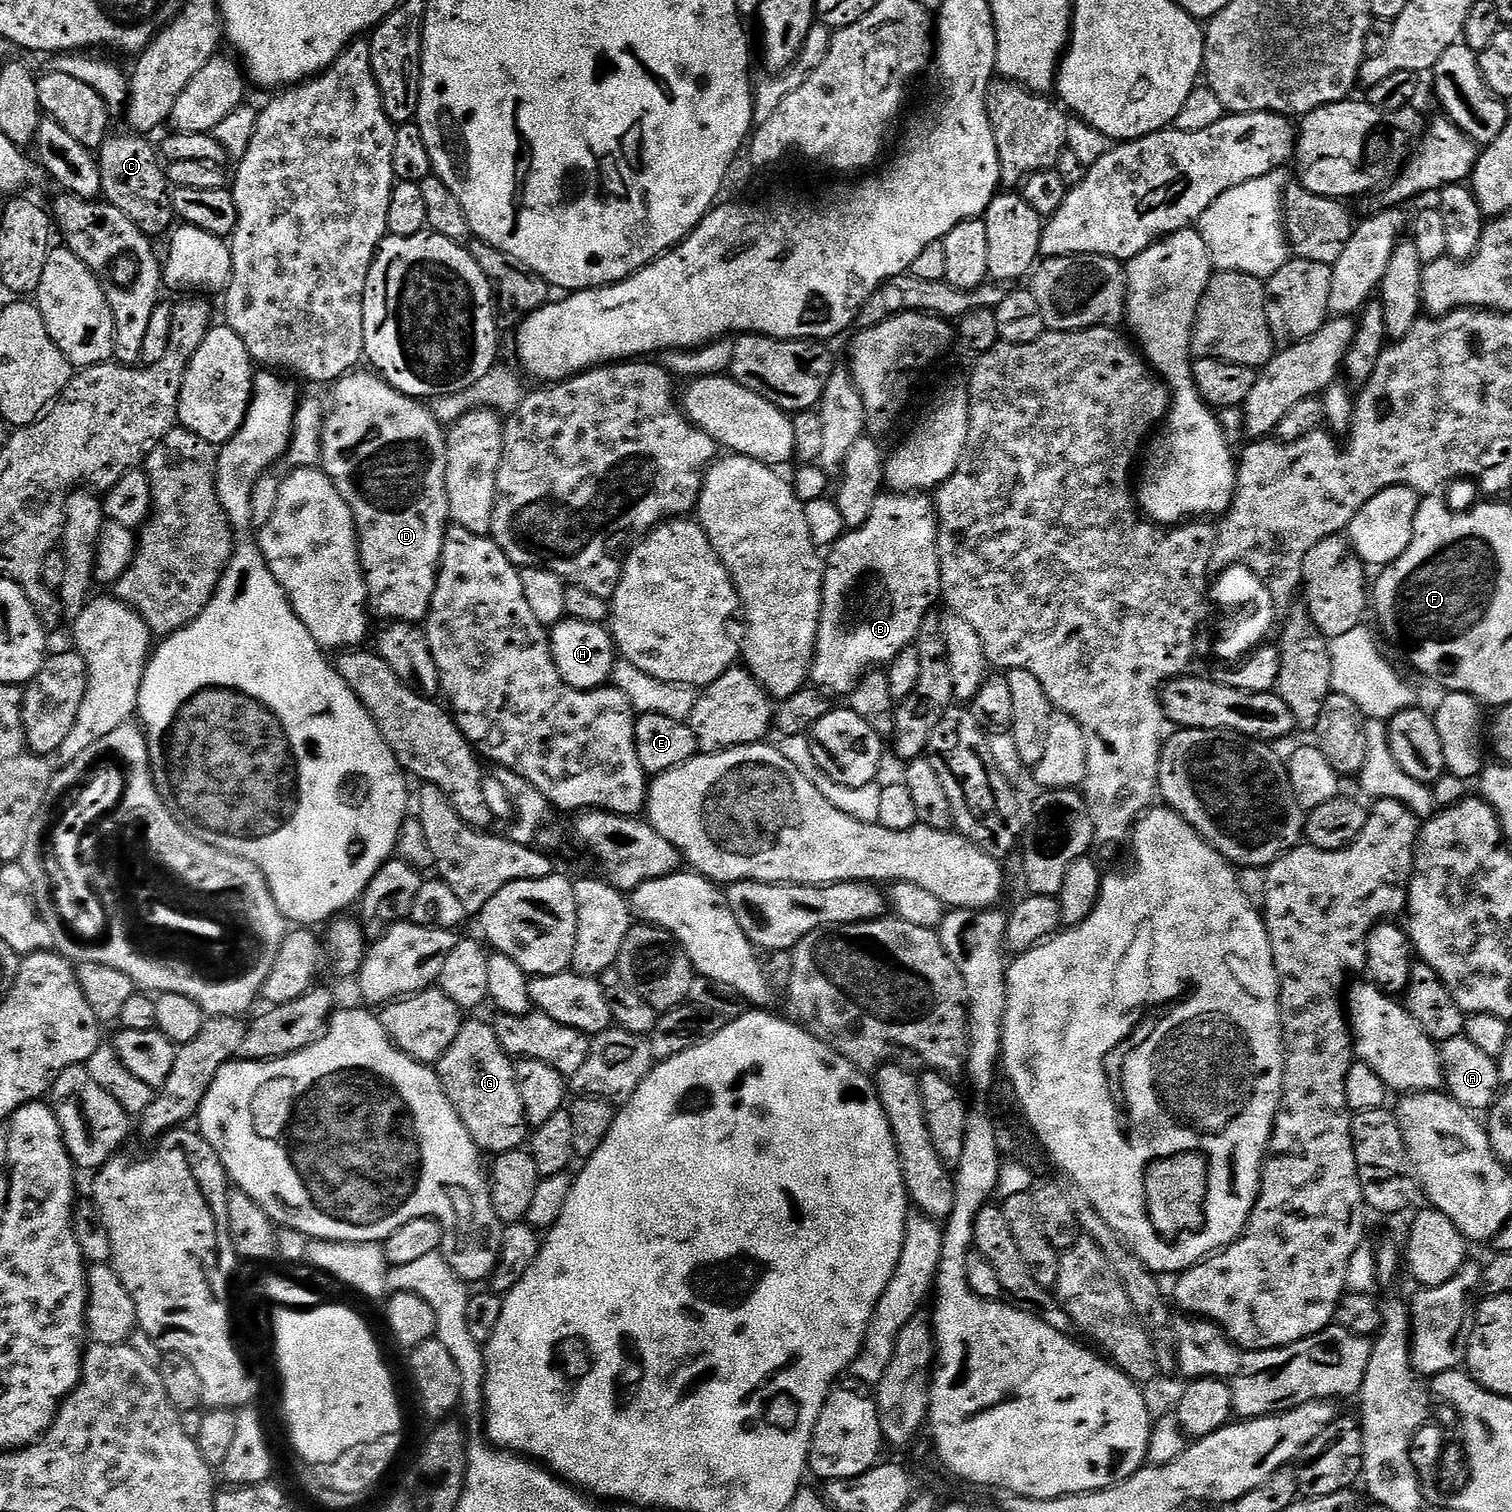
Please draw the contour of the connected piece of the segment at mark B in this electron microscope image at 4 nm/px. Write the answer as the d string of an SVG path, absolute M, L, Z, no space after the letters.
M885 491L874 502L874 510L870 510L870 518L860 528L845 531L843 538L832 545L826 556L824 565L824 585L822 586L822 610L820 611L820 625L818 626L818 638L816 639L816 657L812 660L810 680L815 687L823 688L833 697L851 697L857 682L864 677L865 672L879 669L892 663L894 657L909 647L915 641L918 630L922 626L922 618L933 611L935 600L941 599L940 591L940 551L938 550L938 530L940 523L936 521L936 506L933 497L928 494L915 492Z

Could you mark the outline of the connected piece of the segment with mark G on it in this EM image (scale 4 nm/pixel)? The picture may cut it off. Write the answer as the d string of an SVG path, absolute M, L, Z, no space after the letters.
M465 1019L462 1030L458 1030L458 1038L454 1038L450 1050L446 1050L434 1071L440 1077L440 1085L444 1087L458 1118L481 1153L515 1152L525 1147L530 1125L518 1090L516 1065L513 1057L508 1056L498 1042L491 1023Z

